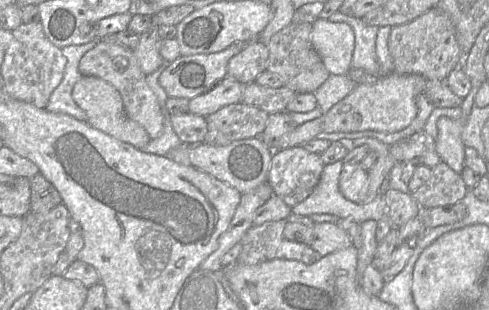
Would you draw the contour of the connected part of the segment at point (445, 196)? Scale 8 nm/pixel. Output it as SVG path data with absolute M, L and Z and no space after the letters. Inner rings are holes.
M441 161L431 168L430 178L412 193L421 208L456 204L465 197L467 186L460 174Z

